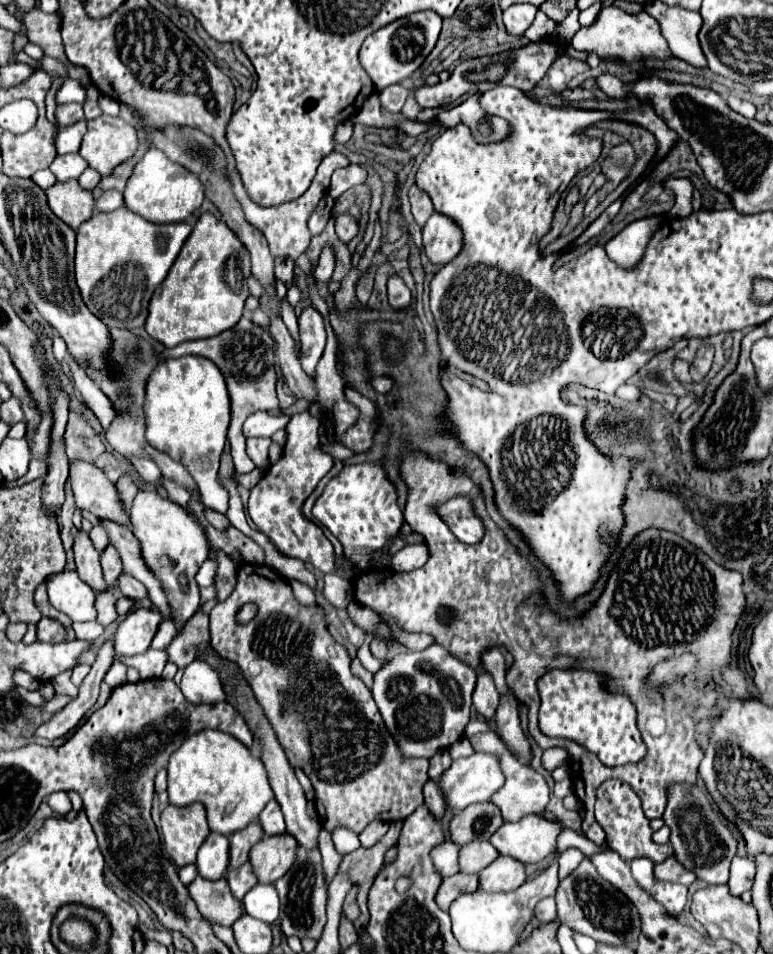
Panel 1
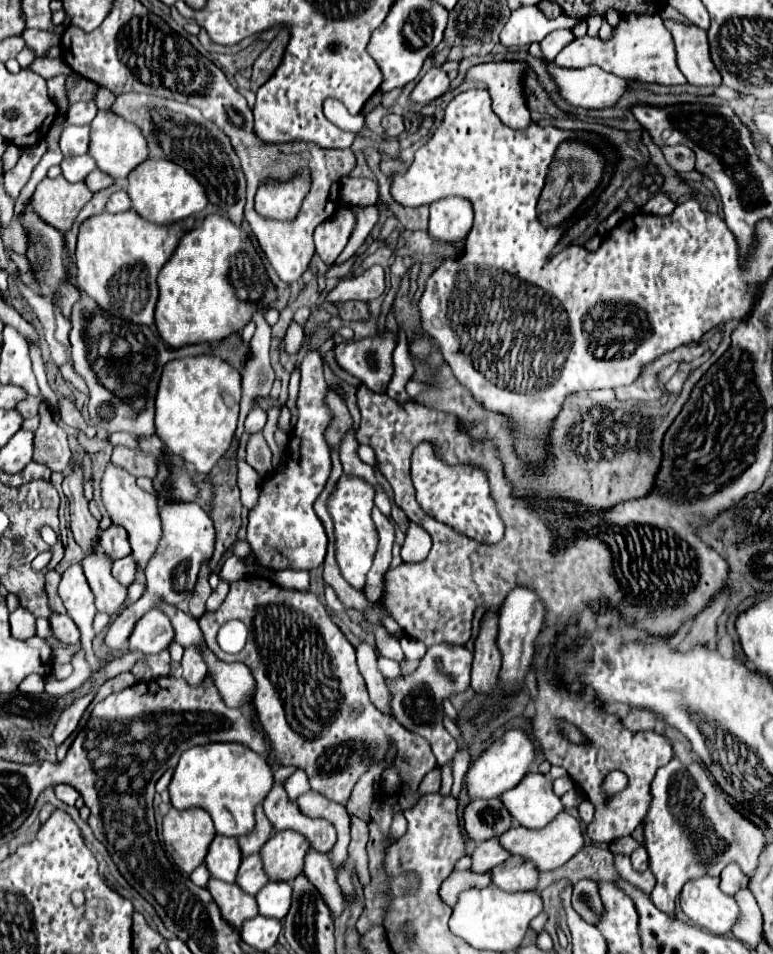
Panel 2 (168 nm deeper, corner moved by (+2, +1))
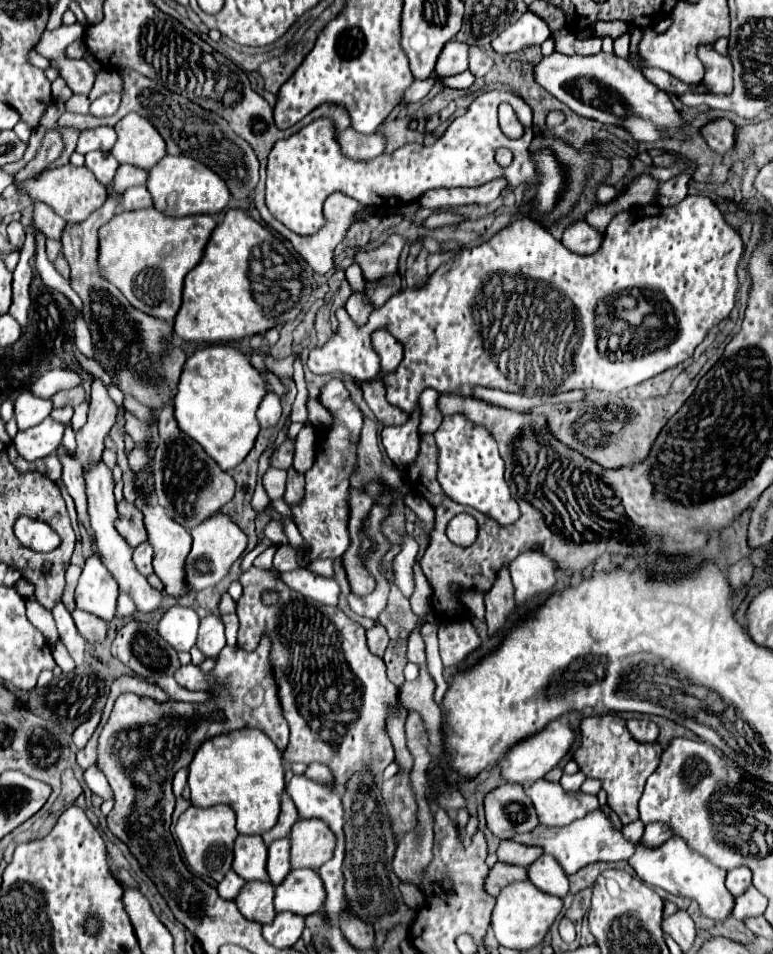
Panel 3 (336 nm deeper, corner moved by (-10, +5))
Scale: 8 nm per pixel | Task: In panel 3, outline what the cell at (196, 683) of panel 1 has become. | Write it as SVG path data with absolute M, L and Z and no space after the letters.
M208 615L200 621L200 631L198 631L198 643L196 647L206 655L206 657L216 657L222 647L226 645L224 639L224 623L220 615Z

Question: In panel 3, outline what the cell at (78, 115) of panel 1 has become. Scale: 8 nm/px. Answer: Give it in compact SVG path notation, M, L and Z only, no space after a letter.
M110 91L110 93L104 93L102 97L98 97L90 105L90 113L96 115L96 117L108 117L108 115L114 115L116 113L118 105L120 105L120 93Z

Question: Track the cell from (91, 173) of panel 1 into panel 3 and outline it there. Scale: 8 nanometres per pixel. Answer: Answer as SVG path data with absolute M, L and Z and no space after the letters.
M120 165L118 175L114 177L112 187L114 187L118 193L124 193L128 187L146 185L146 179L148 179L148 171L138 169L138 167L134 167L134 165Z

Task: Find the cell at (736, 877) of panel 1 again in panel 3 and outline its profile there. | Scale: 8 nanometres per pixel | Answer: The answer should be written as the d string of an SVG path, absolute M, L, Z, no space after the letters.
M736 867L726 875L726 887L734 897L742 895L750 887L750 883L752 883L752 873L748 867Z

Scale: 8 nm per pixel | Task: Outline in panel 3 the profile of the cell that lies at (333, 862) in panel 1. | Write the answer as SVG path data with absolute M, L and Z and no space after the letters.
M310 763L304 771L304 775L308 779L314 779L314 781L322 781L322 783L330 783L332 781L332 773L330 769L324 765L324 763Z

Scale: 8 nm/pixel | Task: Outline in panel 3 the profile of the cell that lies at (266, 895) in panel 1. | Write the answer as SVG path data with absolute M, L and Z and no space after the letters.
M292 869L274 895L276 911L290 911L304 917L322 911L324 901L326 891L316 869Z

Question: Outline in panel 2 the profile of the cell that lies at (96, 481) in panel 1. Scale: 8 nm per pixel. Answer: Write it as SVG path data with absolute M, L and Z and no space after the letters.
M108 463L106 473L100 481L100 489L102 489L102 503L106 513L110 515L114 525L120 525L128 531L128 541L132 547L132 555L136 559L136 563L142 563L142 569L146 567L150 555L156 551L158 539L160 539L160 517L158 517L158 499L146 491L142 491L136 485L136 479L126 475L126 471L118 471L118 467L114 467L112 463Z

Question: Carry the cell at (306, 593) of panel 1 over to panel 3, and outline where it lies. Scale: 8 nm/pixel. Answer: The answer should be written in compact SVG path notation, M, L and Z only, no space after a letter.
M334 559L315 560L309 563L308 569L323 577L332 577L334 575Z

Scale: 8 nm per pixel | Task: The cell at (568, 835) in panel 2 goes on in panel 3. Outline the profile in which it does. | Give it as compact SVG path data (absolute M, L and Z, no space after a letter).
M602 809L592 811L584 819L578 819L574 823L566 825L566 827L538 825L534 831L530 831L526 835L514 835L514 841L524 845L540 845L540 847L544 847L546 853L554 855L558 859L558 863L564 867L564 871L568 875L574 875L576 871L580 871L582 867L586 867L590 863L624 861L634 853L634 843L624 839L622 831L614 827L610 817Z

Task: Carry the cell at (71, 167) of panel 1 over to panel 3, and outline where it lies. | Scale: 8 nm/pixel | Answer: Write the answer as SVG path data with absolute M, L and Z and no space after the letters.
M90 151L86 155L86 167L94 173L94 177L104 183L110 185L114 181L116 169L120 167L120 163L114 159L112 153L104 153L104 151Z

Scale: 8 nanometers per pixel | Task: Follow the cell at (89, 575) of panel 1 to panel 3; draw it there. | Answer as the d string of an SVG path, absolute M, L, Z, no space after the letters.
M94 379L88 421L76 433L76 441L78 441L76 459L82 463L84 469L90 467L94 459L102 459L104 437L116 423L116 415L118 415L118 405L110 399L108 387L104 385L102 379Z

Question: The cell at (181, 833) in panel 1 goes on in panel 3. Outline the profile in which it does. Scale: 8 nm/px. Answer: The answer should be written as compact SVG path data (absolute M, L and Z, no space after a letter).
M214 805L208 809L188 807L178 823L176 823L176 837L180 843L180 849L184 853L184 859L188 863L188 869L198 877L208 877L216 883L224 879L224 875L232 869L232 849L234 839L238 837L236 831L236 815L228 805Z

